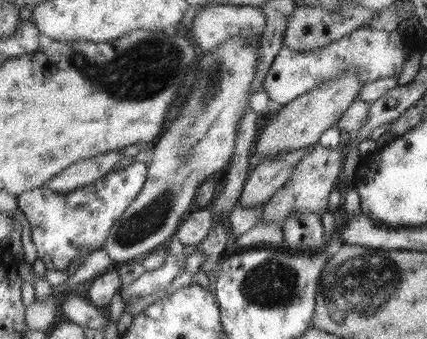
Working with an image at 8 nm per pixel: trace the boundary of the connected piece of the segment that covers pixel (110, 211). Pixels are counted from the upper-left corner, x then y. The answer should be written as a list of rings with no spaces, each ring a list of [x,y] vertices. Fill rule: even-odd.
[[[133,162],[127,167],[111,170],[102,179],[85,185],[75,191],[61,194],[45,185],[18,195],[17,209],[30,223],[32,241],[36,245],[37,257],[45,263],[45,268],[64,271],[81,256],[103,247],[112,226],[138,197],[147,178],[147,163]]]

